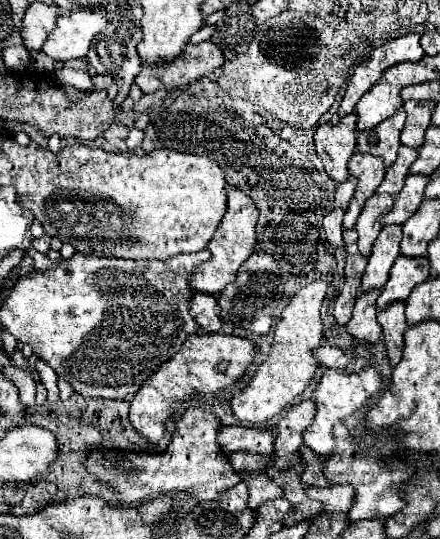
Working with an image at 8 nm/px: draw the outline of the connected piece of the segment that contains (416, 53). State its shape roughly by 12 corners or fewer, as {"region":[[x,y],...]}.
{"region":[[420,33],[386,41],[364,57],[346,87],[338,117],[358,99],[382,73],[424,57]]}

